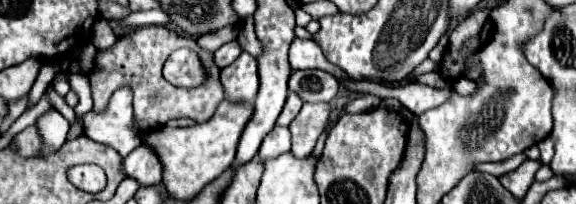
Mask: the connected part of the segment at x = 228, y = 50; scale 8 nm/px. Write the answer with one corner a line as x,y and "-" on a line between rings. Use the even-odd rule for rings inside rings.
230,41
230,43
222,45
222,47
220,47
220,49
214,53
214,61
216,61
216,65
222,69
222,67
228,67
232,61
236,61
240,53
242,53
240,43

